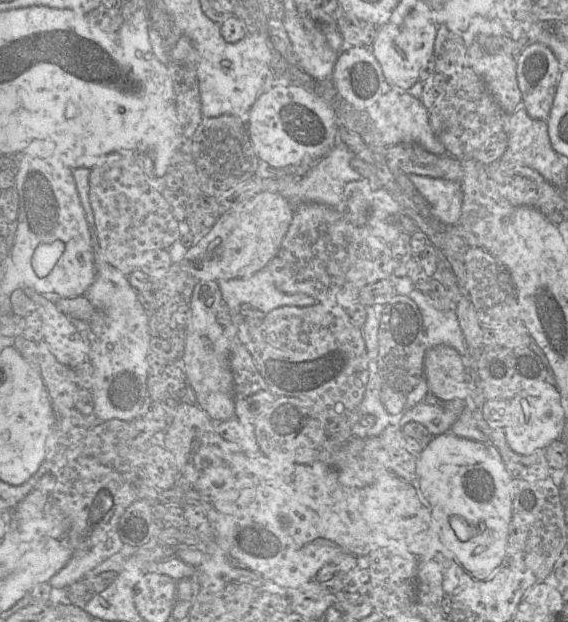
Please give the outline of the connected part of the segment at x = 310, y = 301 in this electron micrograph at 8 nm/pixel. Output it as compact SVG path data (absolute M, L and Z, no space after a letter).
M267 267L248 278L217 282L223 302L228 305L232 316L239 315L243 303L251 304L264 313L281 306L306 307L318 303L315 298L306 294L287 294L278 290Z

